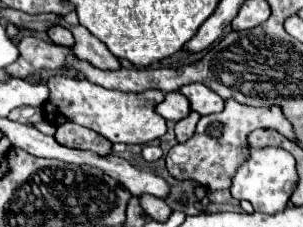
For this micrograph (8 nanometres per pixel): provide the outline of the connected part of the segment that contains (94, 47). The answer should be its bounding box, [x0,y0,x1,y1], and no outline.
[57,18,121,70]

